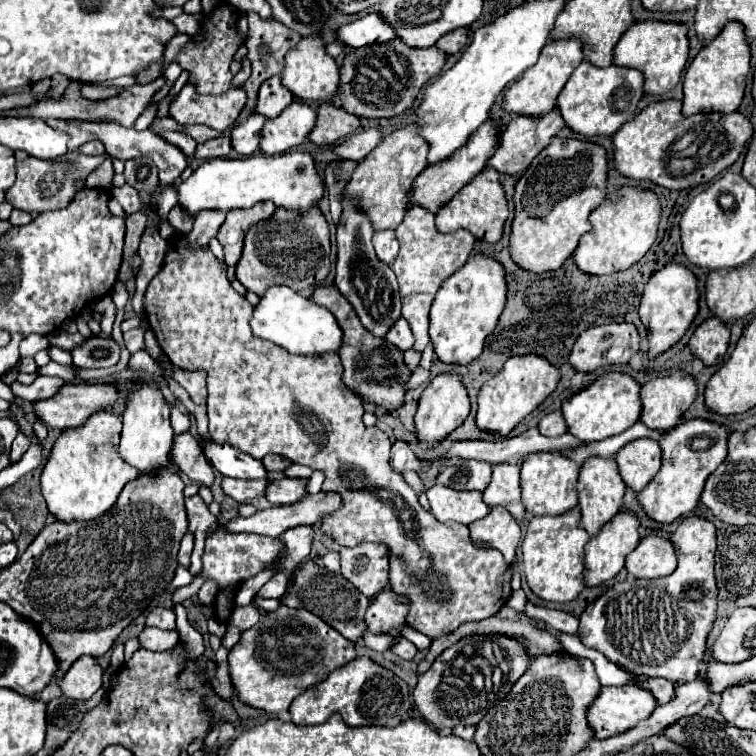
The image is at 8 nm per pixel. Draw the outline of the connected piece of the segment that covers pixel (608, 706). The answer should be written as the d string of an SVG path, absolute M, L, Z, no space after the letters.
M602 686L598 698L588 710L588 722L594 728L594 738L604 740L604 738L610 738L610 736L616 736L634 728L638 722L646 720L654 712L656 706L658 706L658 700L654 698L650 690L644 690L638 686L620 686L620 688Z

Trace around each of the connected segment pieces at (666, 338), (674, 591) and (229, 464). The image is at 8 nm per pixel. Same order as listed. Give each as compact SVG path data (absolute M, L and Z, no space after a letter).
M666 264L662 270L658 270L646 284L638 310L640 320L648 330L650 356L654 358L660 352L668 350L672 344L676 344L692 324L696 312L698 312L698 280L694 272L682 264Z
M700 516L684 518L678 530L672 534L672 542L678 556L678 566L670 576L658 580L626 578L608 588L598 600L586 606L580 616L578 638L584 646L602 652L610 662L630 670L636 676L660 676L670 682L692 682L698 678L700 662L706 652L706 638L716 620L716 596L718 586L714 578L714 552L716 552L716 528L712 522Z
M216 442L206 444L204 452L212 466L222 472L222 476L230 478L242 478L242 480L254 480L254 478L268 478L268 470L260 460L250 458L248 454L242 454L240 450L234 450L232 446L220 446Z

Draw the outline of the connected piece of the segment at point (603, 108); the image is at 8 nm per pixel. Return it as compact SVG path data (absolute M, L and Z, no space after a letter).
M582 62L566 82L558 96L558 108L566 124L584 136L612 136L624 122L634 118L636 106L644 96L644 78L636 68L608 66L598 68L592 62Z

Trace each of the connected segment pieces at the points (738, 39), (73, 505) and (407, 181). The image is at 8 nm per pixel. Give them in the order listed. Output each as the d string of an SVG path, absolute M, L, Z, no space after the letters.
M728 22L722 32L708 42L696 58L690 62L686 74L684 74L684 106L682 112L686 116L698 114L698 112L734 112L738 110L744 90L746 90L746 76L750 72L750 46L746 32L740 22Z
M112 412L92 414L80 428L64 430L56 440L40 476L42 496L50 514L60 522L88 522L110 510L122 488L138 478L138 470L126 466L118 454L122 418Z
M416 122L406 124L394 132L390 132L354 170L352 180L348 182L344 196L358 196L360 206L370 214L370 220L374 224L374 230L390 228L394 230L410 202L410 192L414 186L414 180L418 174L428 166L428 142L420 136L420 128Z

